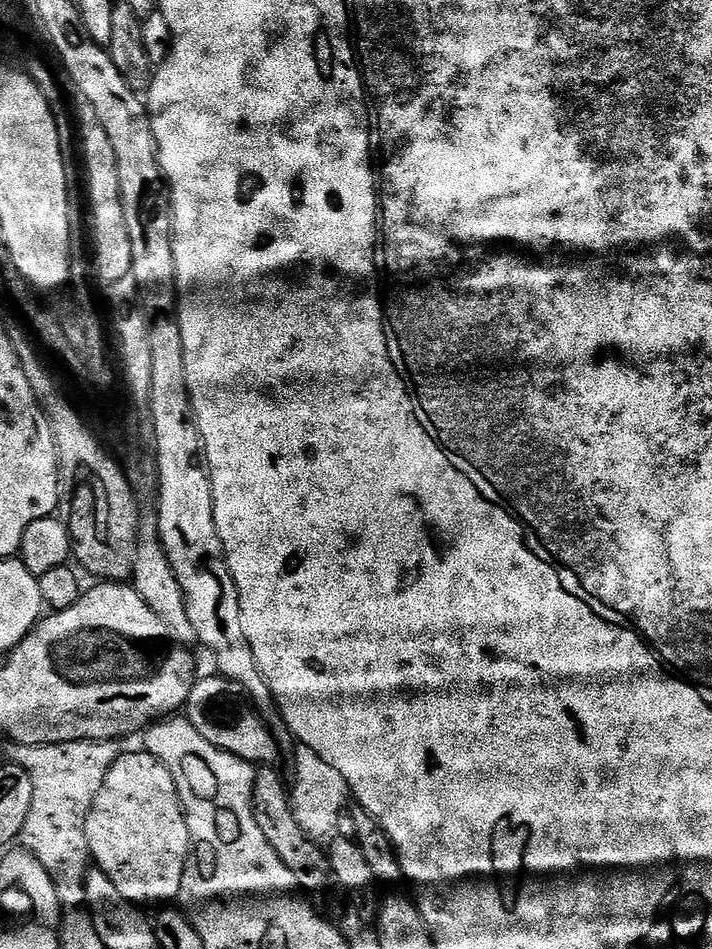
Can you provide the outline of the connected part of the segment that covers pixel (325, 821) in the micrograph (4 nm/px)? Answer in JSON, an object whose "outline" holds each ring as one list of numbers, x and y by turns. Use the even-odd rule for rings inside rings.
{"outline":[[297,743,295,747,294,774,288,792,289,804,294,820,303,832,314,841,324,842,324,839,327,841,336,833,336,824,345,811,346,800,350,798,348,784,342,774,329,763,322,761,314,750,302,743]]}

